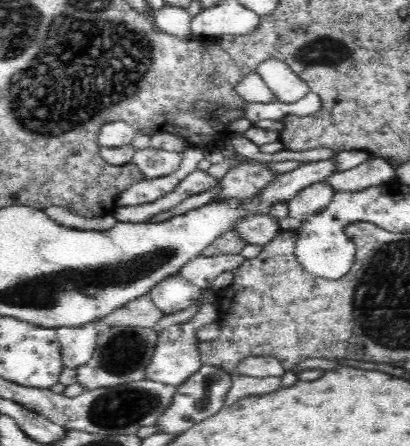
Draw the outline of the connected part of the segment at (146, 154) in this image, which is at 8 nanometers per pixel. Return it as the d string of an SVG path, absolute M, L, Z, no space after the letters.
M147 147L135 153L133 162L146 179L168 176L178 170L182 164L184 153L166 152Z

